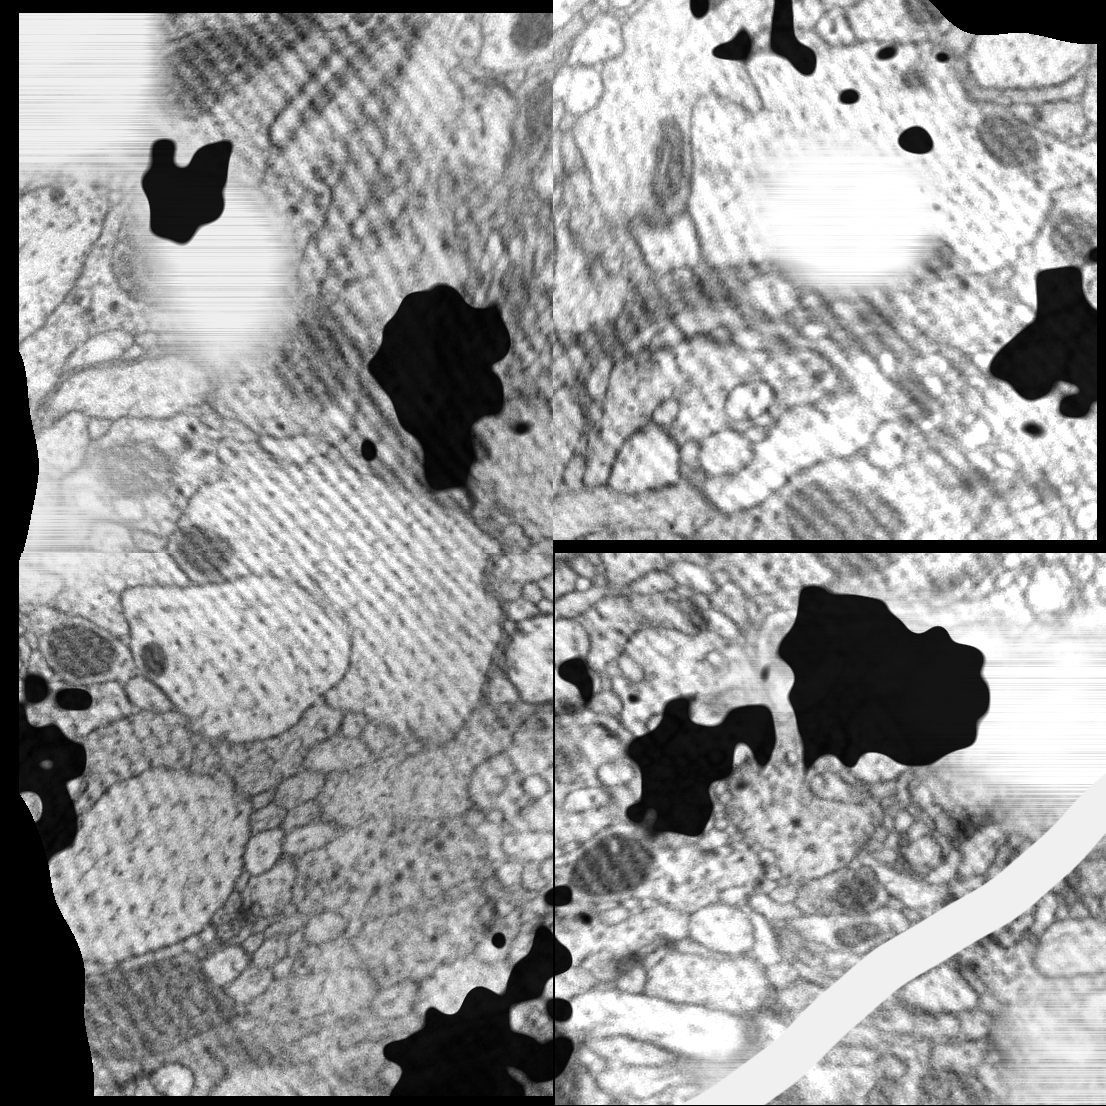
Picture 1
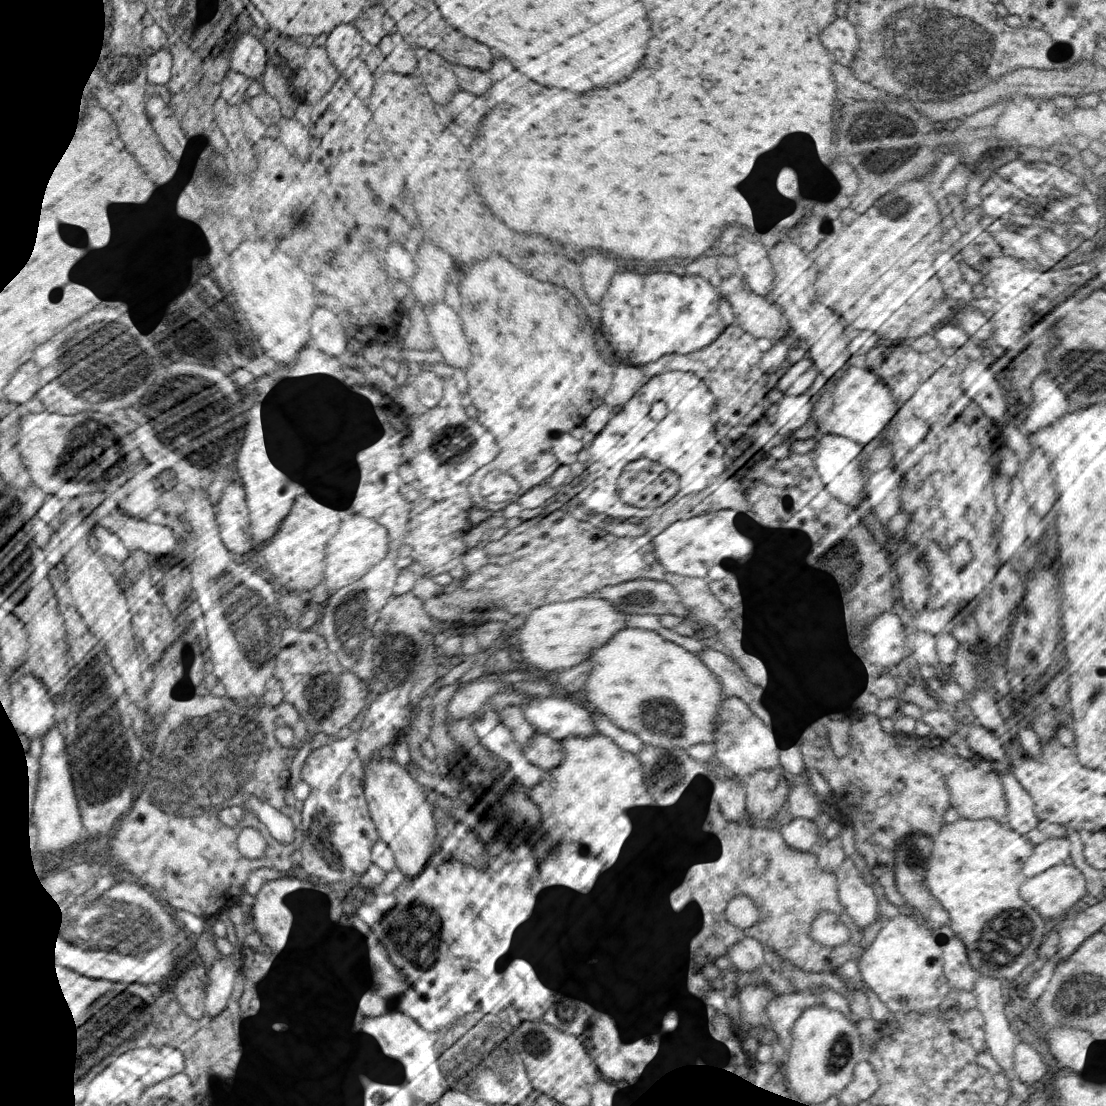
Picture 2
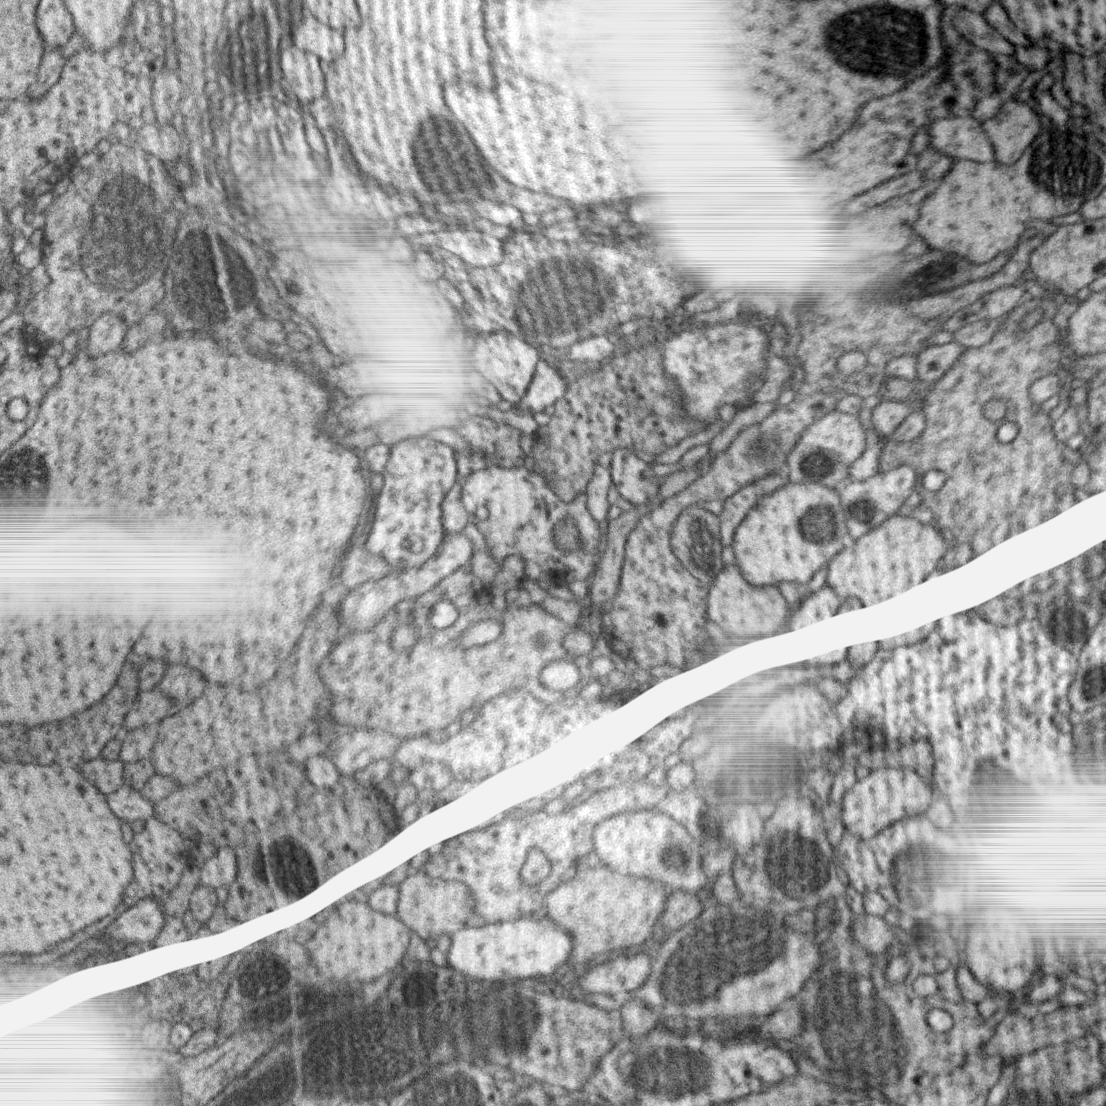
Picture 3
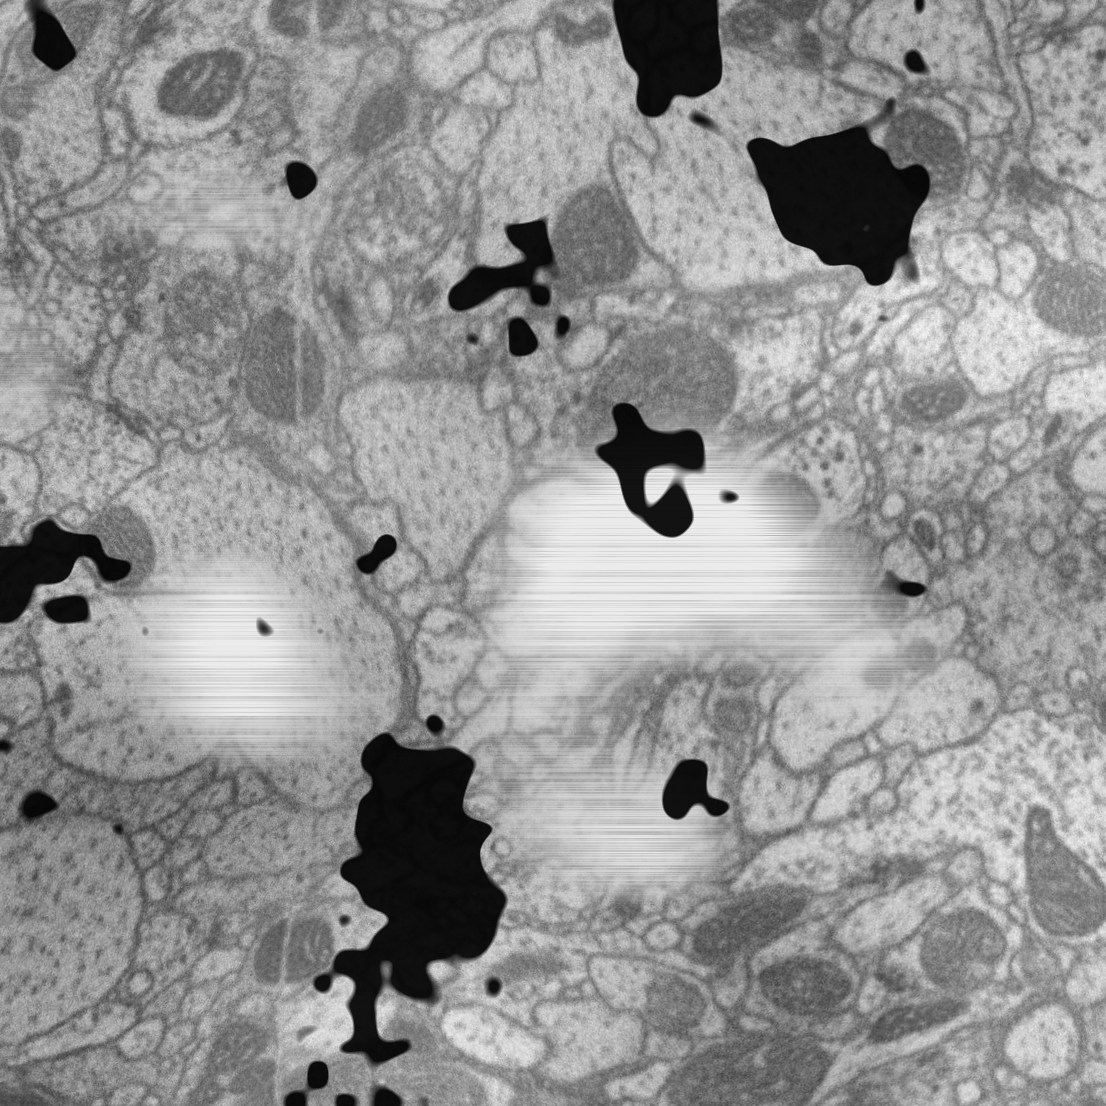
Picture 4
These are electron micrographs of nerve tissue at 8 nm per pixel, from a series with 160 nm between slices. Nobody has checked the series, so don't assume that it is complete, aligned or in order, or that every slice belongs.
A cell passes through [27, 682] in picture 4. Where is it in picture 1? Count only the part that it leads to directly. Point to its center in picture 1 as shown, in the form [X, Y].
[141, 693]

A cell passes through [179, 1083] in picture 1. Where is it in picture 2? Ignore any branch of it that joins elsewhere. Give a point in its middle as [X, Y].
[158, 68]

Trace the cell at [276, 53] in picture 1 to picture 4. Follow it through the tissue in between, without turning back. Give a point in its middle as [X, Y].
[41, 127]

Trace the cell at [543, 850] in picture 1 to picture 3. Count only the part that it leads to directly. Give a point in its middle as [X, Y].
[351, 753]

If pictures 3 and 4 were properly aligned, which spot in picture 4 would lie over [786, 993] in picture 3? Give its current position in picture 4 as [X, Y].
[803, 1101]

